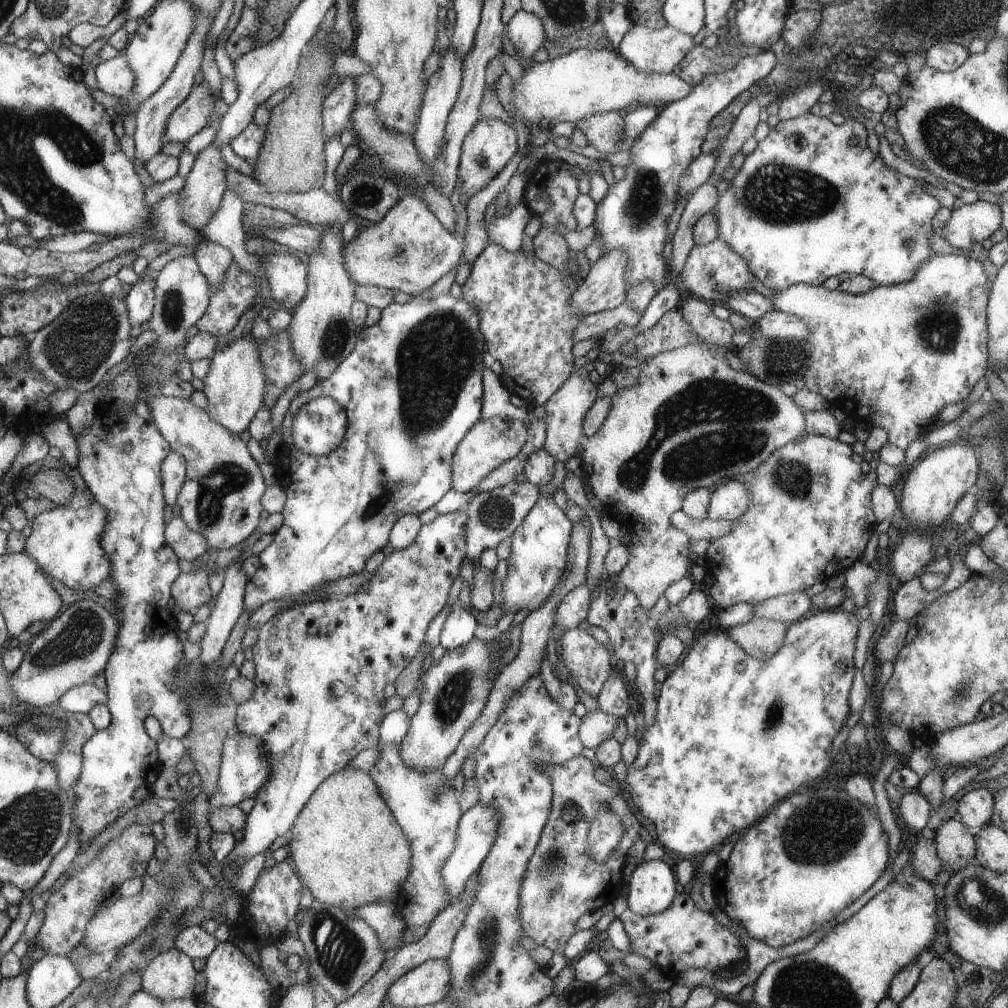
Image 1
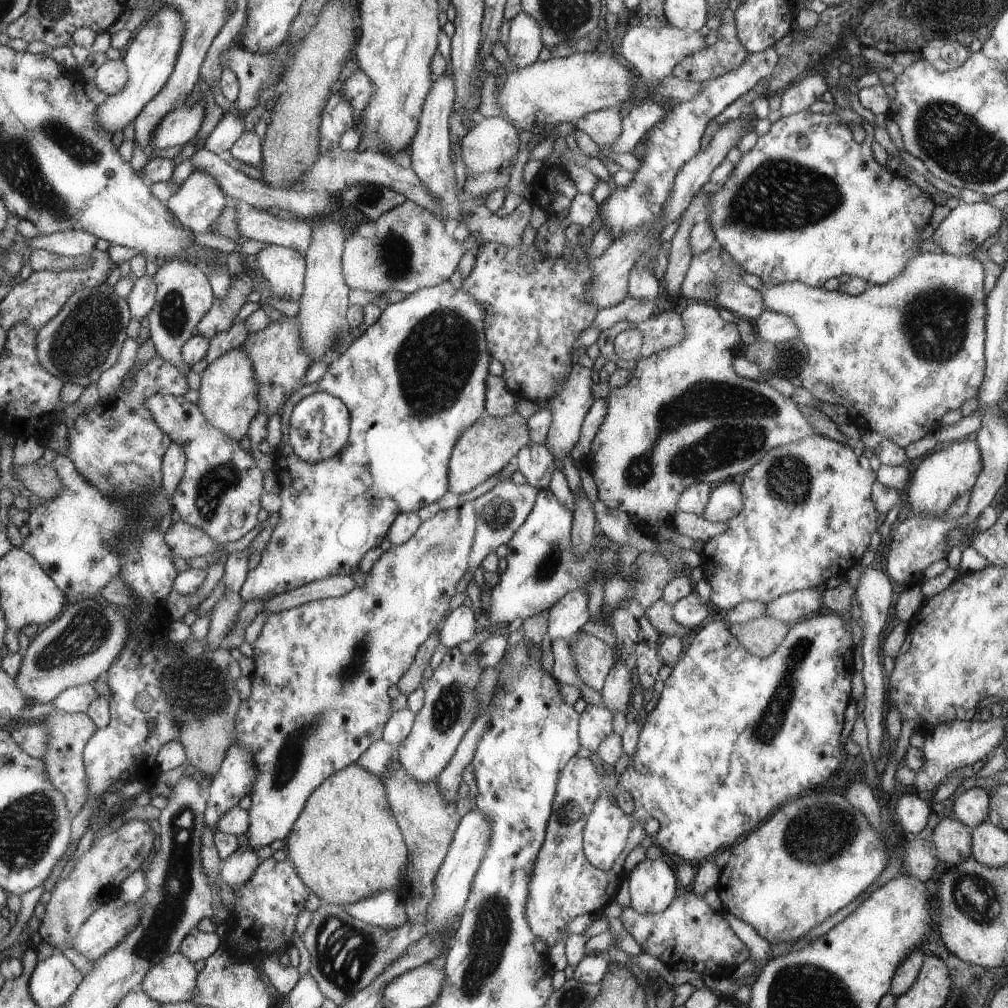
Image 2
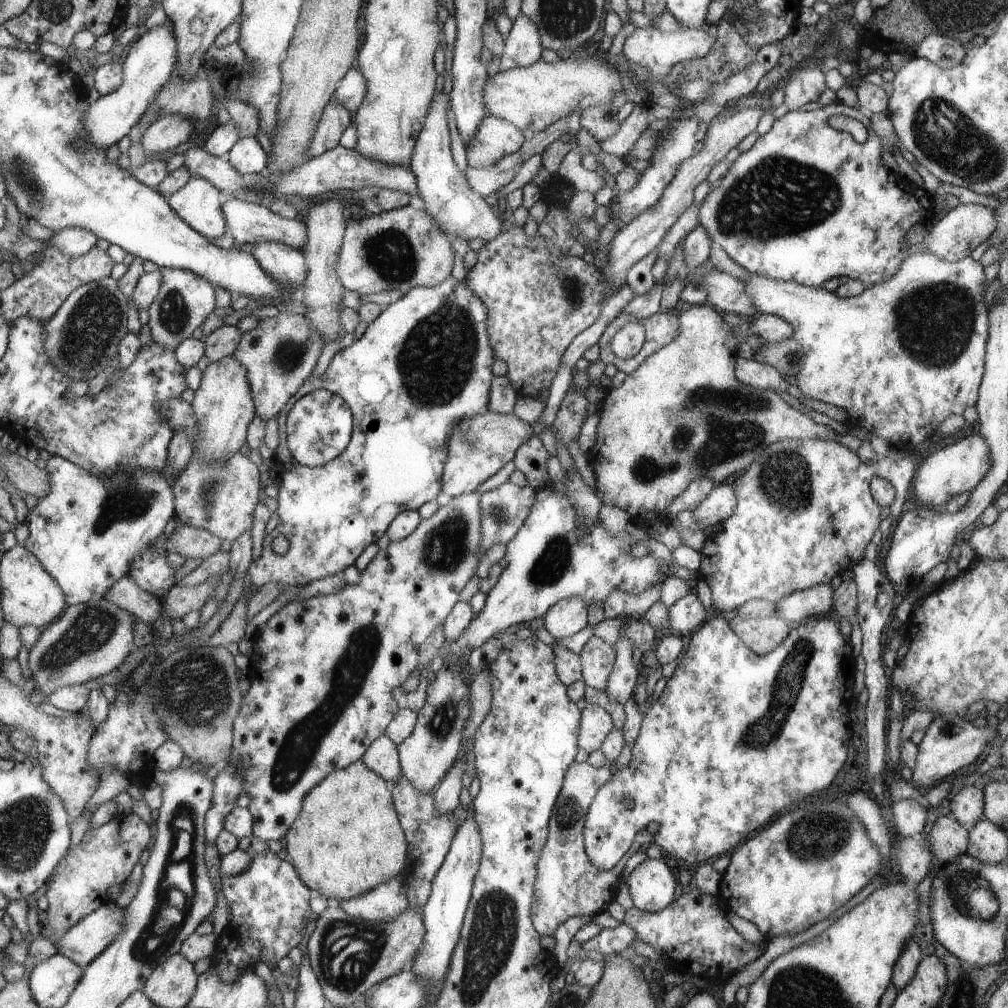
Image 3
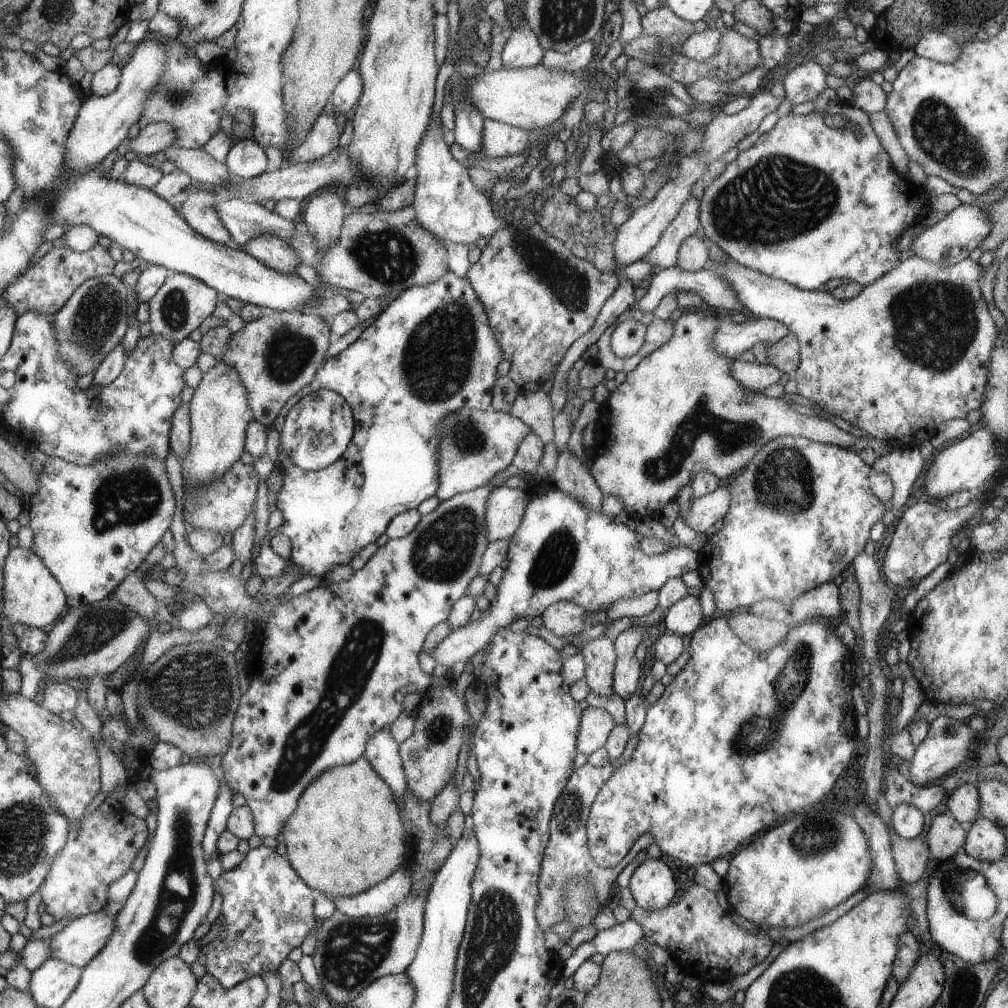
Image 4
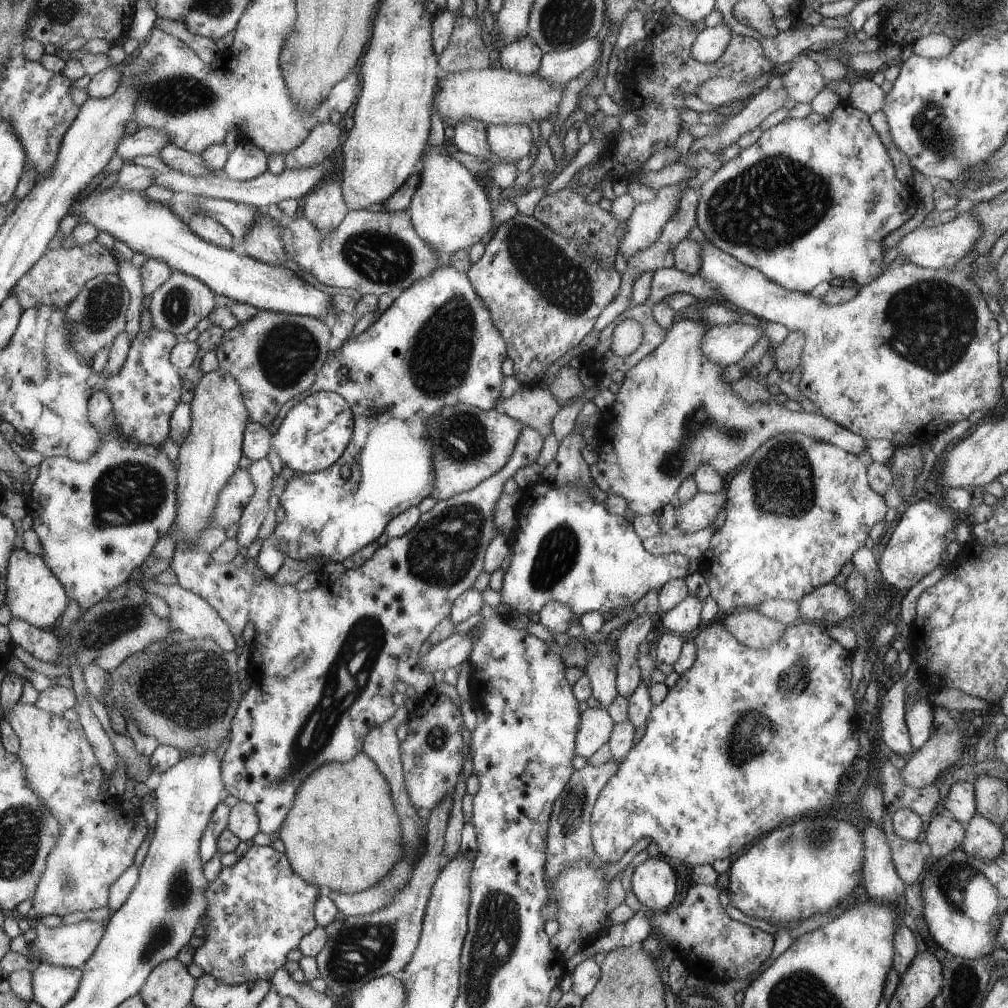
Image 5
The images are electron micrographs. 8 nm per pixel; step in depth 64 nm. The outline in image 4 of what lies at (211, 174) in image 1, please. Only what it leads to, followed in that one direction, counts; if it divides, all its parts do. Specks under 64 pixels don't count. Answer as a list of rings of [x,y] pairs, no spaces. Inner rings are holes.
[[[191,182],[191,185],[185,188],[187,199],[177,211],[203,237],[226,245],[231,236],[218,216],[217,194],[207,186]]]

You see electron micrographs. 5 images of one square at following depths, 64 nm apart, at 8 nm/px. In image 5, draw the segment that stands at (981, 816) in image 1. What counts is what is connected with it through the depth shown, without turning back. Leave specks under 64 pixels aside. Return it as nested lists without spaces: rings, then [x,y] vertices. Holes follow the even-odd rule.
[[[958,781],[952,785],[944,799],[944,804],[954,814],[954,819],[966,826],[977,813],[974,785],[970,782]]]

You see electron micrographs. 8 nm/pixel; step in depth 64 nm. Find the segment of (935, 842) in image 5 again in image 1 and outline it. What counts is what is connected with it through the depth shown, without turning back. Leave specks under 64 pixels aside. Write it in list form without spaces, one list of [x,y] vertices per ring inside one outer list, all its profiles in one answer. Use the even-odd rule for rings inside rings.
[[[954,818],[945,822],[938,828],[934,839],[937,844],[937,855],[954,871],[975,864],[977,844],[974,831],[962,821]]]

